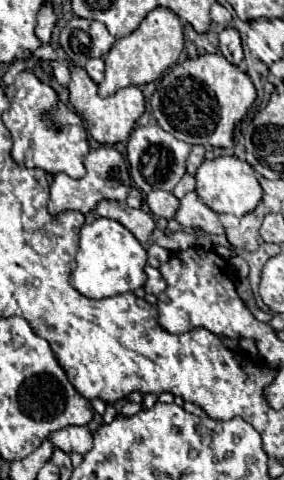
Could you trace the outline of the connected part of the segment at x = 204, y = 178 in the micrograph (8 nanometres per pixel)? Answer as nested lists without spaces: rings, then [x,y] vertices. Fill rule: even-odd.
[[[220,156],[214,160],[204,160],[196,172],[196,192],[214,210],[234,216],[244,216],[252,212],[262,200],[262,186],[258,182],[258,172],[236,156]]]

